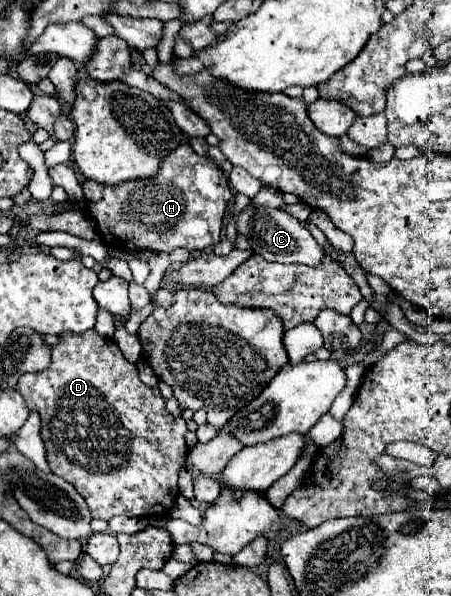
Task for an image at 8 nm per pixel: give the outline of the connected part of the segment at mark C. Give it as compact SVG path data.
M252 203L240 211L236 217L236 231L238 235L244 235L252 247L254 253L262 255L266 261L276 263L304 263L304 265L318 265L324 259L324 251L314 241L308 227L292 217L284 209L274 207L254 207Z

